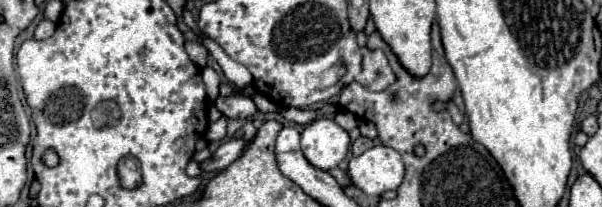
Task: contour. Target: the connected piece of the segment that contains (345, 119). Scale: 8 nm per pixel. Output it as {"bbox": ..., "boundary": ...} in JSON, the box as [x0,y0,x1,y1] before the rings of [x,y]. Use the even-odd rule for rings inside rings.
{"bbox":[334,110,358,130],"boundary":[[[338,110],[336,112],[336,118],[334,118],[336,124],[340,124],[344,130],[350,130],[350,128],[356,128],[358,126],[358,120],[352,112],[344,112],[344,110]]]}

